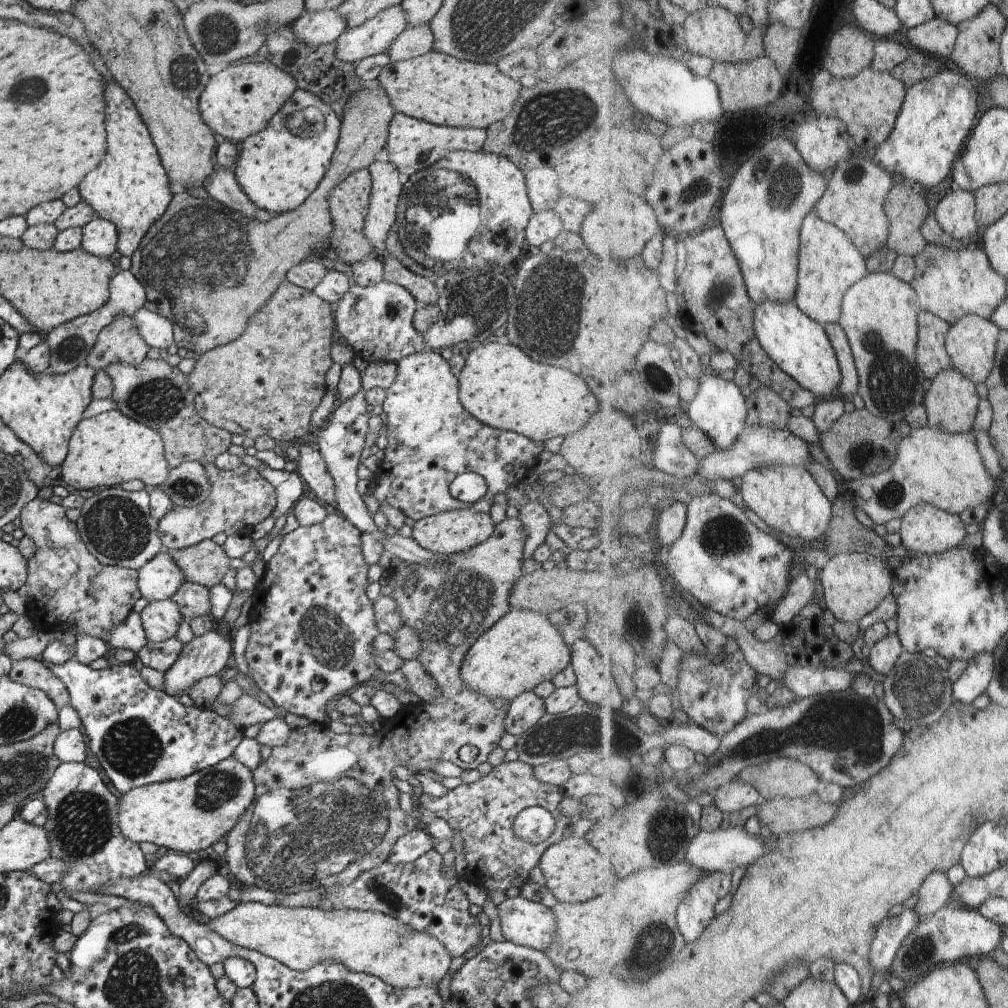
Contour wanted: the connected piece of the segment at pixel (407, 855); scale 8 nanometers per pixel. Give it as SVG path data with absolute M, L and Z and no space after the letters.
M415 828L396 840L388 854L388 863L414 863L423 854L434 849L436 843L427 830Z

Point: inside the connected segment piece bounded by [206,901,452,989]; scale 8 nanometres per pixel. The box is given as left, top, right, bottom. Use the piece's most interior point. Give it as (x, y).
(374, 943)

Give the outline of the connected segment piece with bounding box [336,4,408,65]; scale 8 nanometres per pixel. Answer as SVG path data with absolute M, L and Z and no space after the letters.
M401 4L386 8L372 20L342 34L338 40L336 58L356 65L363 58L386 53L407 25Z

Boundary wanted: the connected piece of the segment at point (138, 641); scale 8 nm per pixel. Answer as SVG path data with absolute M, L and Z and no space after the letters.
M132 610L126 621L109 633L109 642L116 649L130 650L134 655L138 655L148 642L139 614Z

